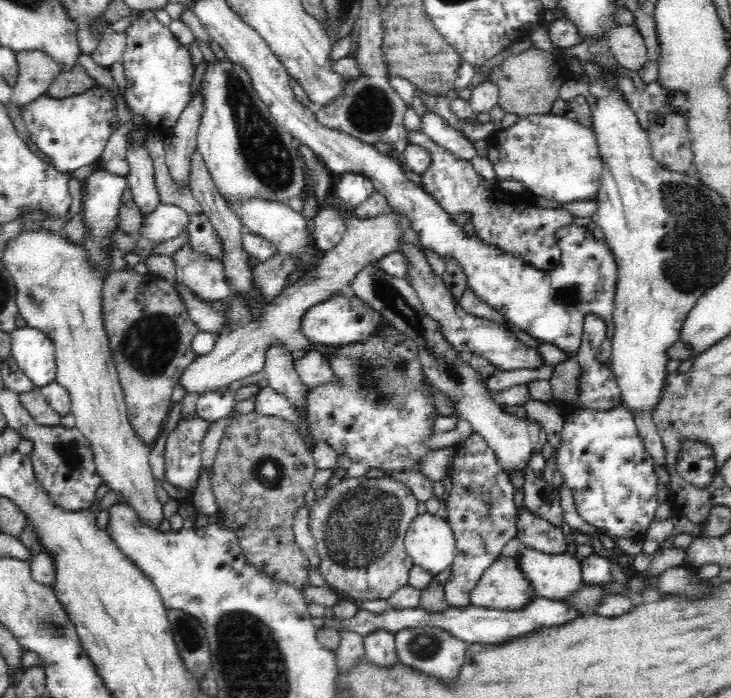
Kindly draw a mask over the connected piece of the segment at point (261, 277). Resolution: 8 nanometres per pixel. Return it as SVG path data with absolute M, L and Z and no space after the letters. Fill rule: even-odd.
M276 253L269 261L253 266L253 283L261 292L261 302L270 302L284 289L288 274L294 272L294 259L290 255Z

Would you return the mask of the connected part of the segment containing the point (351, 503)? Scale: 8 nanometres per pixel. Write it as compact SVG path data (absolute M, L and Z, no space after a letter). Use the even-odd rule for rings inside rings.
M388 477L349 478L328 489L322 498L317 498L307 512L308 529L314 539L314 551L320 559L317 570L329 588L360 605L367 601L386 601L395 590L408 585L413 562L406 554L403 538L410 522L418 515L417 504L417 498L407 486Z

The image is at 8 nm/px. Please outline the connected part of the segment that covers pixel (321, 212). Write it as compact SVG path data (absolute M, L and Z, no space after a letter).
M324 205L320 206L313 221L312 239L314 245L324 253L334 250L347 227L342 221L342 215L338 211L332 211L328 205Z

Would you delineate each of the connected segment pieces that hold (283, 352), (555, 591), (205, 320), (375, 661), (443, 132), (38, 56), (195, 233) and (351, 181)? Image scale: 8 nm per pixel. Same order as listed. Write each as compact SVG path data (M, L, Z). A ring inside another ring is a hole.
M271 345L265 353L265 366L262 371L268 387L284 395L297 410L302 410L307 388L294 371L291 352L283 345Z
M522 545L520 567L529 579L535 596L552 601L562 601L573 597L581 588L581 562L574 556L562 554L544 554Z
M174 282L174 290L181 298L182 305L186 307L189 318L198 332L208 332L220 336L230 334L239 327L239 324L232 324L229 313L229 303L227 299L221 301L206 302L195 296L182 283Z
M374 630L363 636L365 659L372 665L385 668L397 661L395 651L394 633L387 630Z
M428 111L422 120L422 131L436 144L444 147L458 158L471 161L476 156L474 143L459 130L449 128L447 123L432 111Z
M41 50L14 51L14 55L16 55L18 74L11 102L21 107L47 92L56 75L63 69L58 62Z
M203 212L190 216L187 231L190 246L196 253L215 257L216 261L220 261L220 258L224 256L224 244L221 242L221 237Z
M344 173L335 185L335 197L351 212L374 194L375 190L366 177L356 173Z

